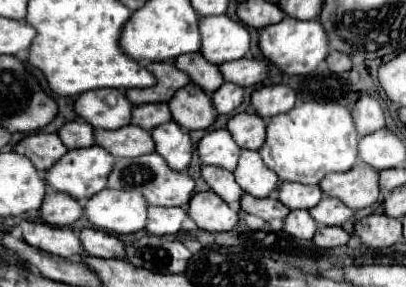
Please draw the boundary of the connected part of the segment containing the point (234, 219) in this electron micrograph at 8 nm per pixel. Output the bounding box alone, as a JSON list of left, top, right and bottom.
[188,191,238,231]

